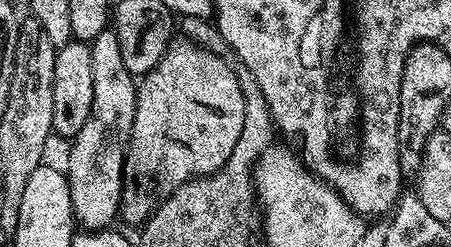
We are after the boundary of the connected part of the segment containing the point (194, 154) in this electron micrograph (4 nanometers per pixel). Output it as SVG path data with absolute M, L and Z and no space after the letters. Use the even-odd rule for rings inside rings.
M172 36L157 67L142 74L136 88L136 115L125 165L143 177L126 182L127 206L122 210L122 220L146 222L148 210L139 208L147 201L143 193L151 189L147 177L156 177L156 187L163 195L170 195L194 177L218 171L225 159L233 155L233 147L241 139L241 127L245 127L245 95L241 95L241 83L237 83L230 60L202 49L187 37ZM163 141L175 145L163 145Z

